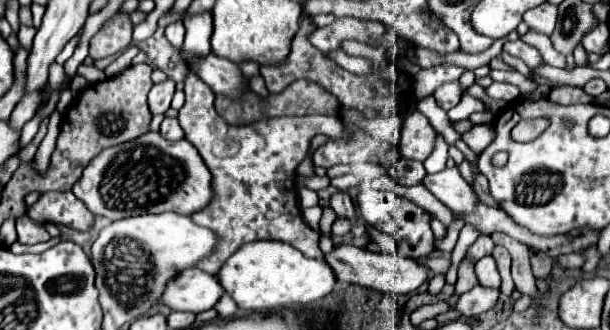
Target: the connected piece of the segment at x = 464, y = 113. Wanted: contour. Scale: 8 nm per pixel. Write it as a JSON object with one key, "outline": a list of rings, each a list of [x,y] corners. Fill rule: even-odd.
{"outline":[[[464,95],[462,101],[448,111],[448,117],[450,117],[450,121],[462,121],[462,119],[468,119],[476,111],[486,111],[486,107],[478,99]]]}

